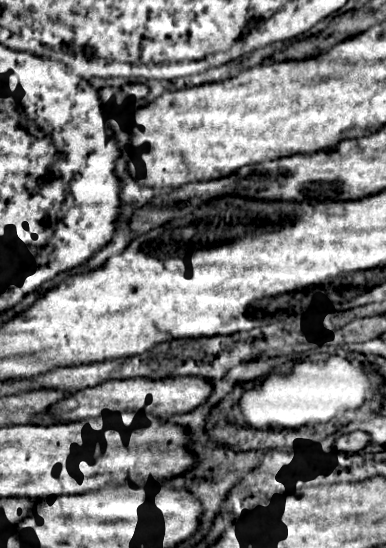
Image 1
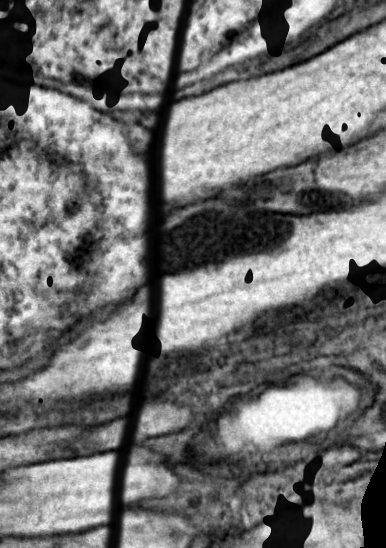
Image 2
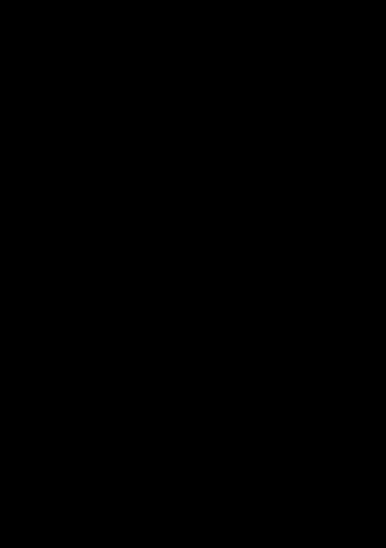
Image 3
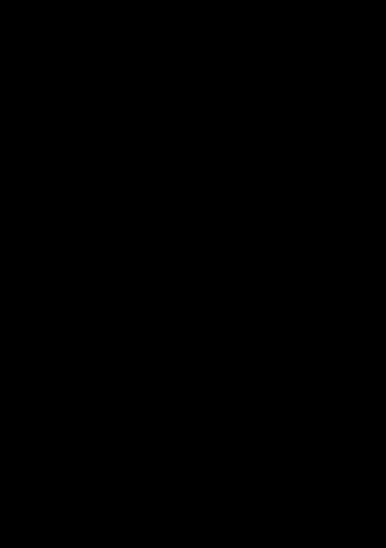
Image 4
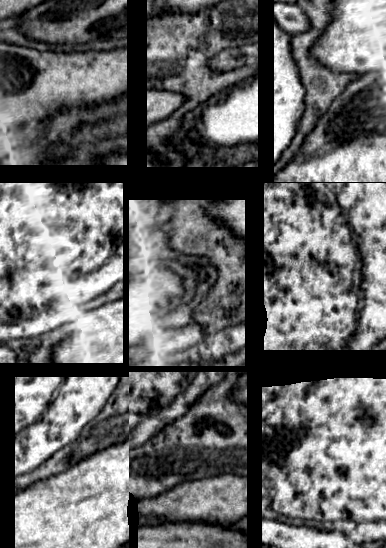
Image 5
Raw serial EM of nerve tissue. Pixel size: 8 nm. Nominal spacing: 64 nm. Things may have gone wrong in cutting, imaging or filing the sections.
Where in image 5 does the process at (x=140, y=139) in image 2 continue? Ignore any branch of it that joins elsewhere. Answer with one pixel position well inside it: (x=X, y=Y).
(x=292, y=20)

